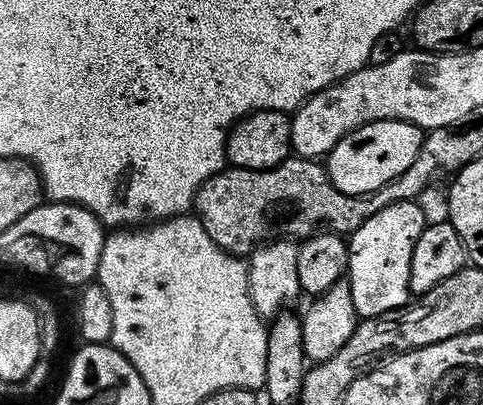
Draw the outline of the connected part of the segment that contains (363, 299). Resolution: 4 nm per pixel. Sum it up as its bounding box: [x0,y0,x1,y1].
[346,200,425,318]

